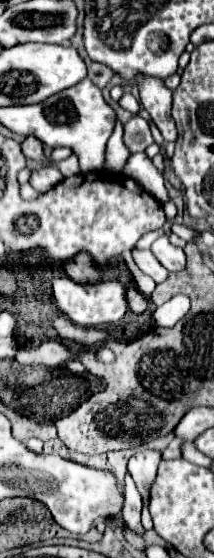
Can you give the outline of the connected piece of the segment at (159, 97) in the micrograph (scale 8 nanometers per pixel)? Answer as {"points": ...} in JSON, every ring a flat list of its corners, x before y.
{"points":[[138,77,138,89,140,89,140,103,150,113,152,121,160,129,166,143,174,143,178,133,172,119,172,93,164,87,162,79,156,77]]}

